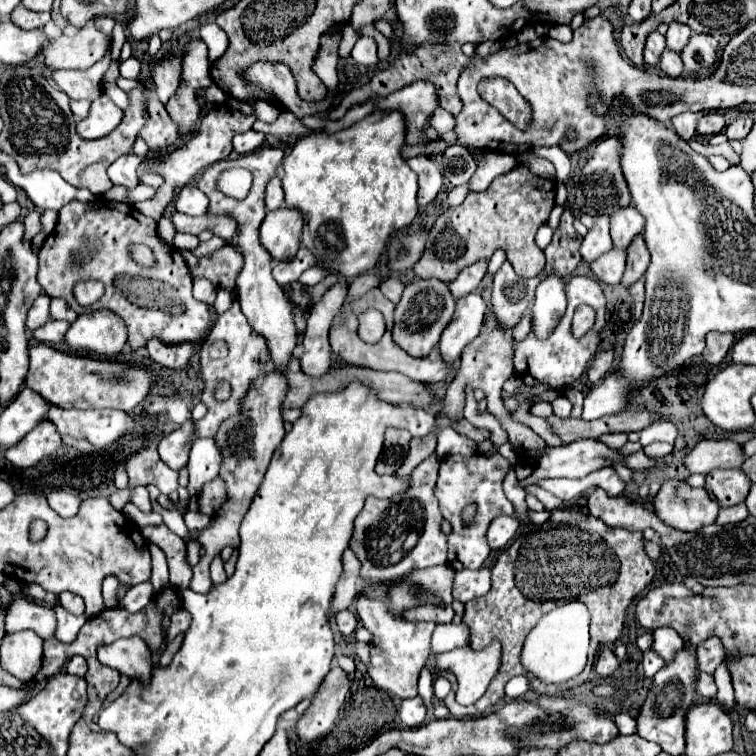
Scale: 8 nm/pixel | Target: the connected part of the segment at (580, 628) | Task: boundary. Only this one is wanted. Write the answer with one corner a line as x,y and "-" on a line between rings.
569,602
545,614
539,624
529,632
523,650
521,664
543,684
561,684
585,668
587,662
587,646
589,646
589,612
581,602

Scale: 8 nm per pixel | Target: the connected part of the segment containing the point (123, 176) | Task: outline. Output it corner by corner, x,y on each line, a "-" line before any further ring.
127,154
117,158
111,166
109,166
109,178
113,184
123,184
123,186
137,186
137,168
141,166
143,158
135,156
135,154

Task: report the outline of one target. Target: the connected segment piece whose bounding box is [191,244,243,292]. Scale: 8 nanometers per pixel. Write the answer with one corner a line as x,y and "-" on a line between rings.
225,244
219,252
199,258
197,268
191,270
191,276
195,280
207,278
217,290
231,288
235,292
235,276
239,276
239,268
243,268
243,254
233,244

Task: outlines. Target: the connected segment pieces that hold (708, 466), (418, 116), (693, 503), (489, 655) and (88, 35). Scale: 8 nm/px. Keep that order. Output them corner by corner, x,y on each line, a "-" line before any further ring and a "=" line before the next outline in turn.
701,440
683,456
683,466
691,474
709,474
715,468
741,468
745,456
731,440
=
417,80
407,88
383,98
377,108
379,110
401,110
407,120
407,144
427,146
439,142
441,136
429,138
425,126
429,124
431,114
439,106
439,94
435,94
435,84
429,80
=
665,480
653,500
659,518
683,532
695,532
717,520
719,504
705,488
689,488
679,480
=
493,640
483,652
475,652
469,646
455,648
435,656
435,672
453,672
457,676
456,701
464,706
475,704
487,690
491,678
497,674
501,658
501,646
=
87,22
83,28
65,30
59,38
49,40
41,54
51,70
87,70
105,56
109,44
107,36
103,36
93,22

